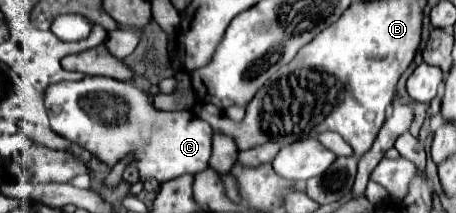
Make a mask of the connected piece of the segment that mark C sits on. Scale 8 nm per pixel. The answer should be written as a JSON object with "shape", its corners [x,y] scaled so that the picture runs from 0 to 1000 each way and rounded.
{"shape":[[[182,362],[178,380],[129,380],[99,418],[94,465],[107,521],[112,606],[160,671],[182,681],[235,775],[252,775],[283,709],[292,709],[305,812],[331,822],[349,859],[366,859],[406,812],[432,822],[463,784],[463,587],[445,559],[432,559],[432,540],[419,521],[340,521],[340,502],[322,465],[322,437],[292,408],[287,390],[270,390],[243,362]]]}

